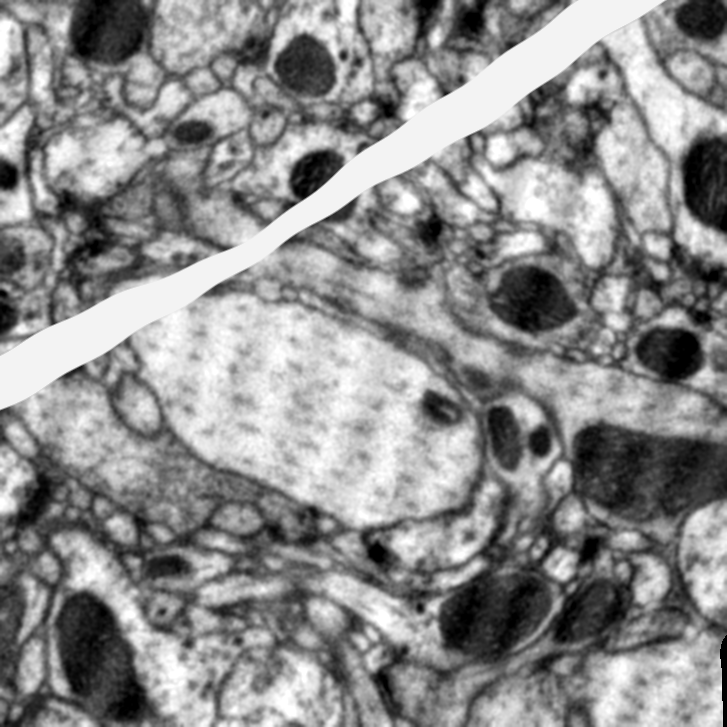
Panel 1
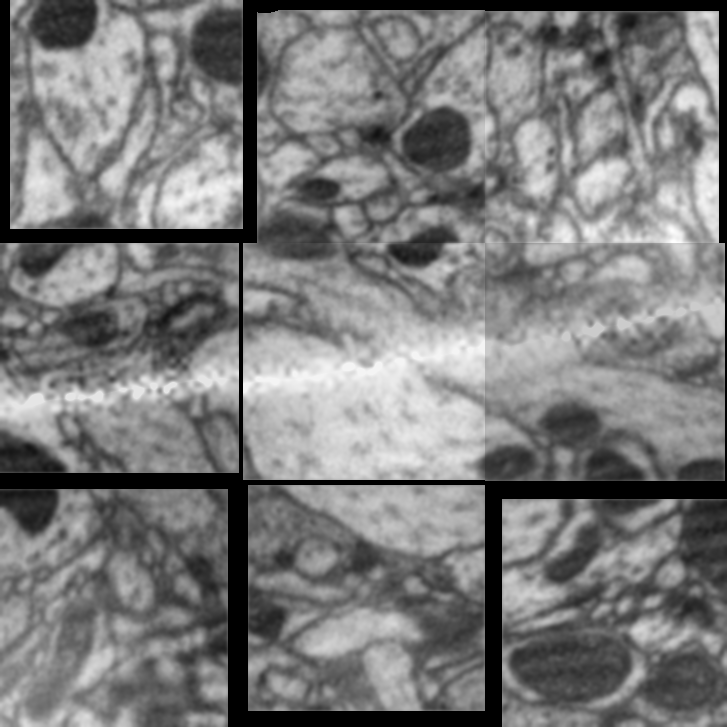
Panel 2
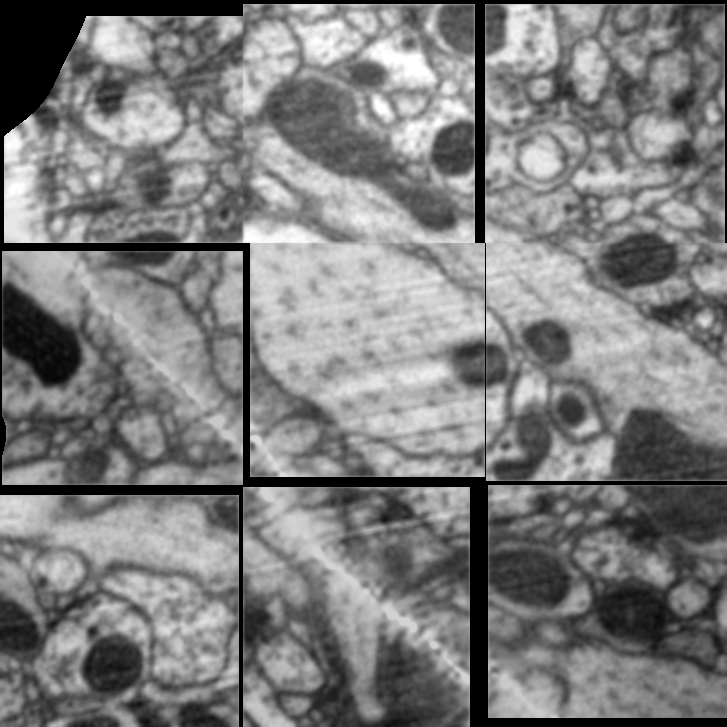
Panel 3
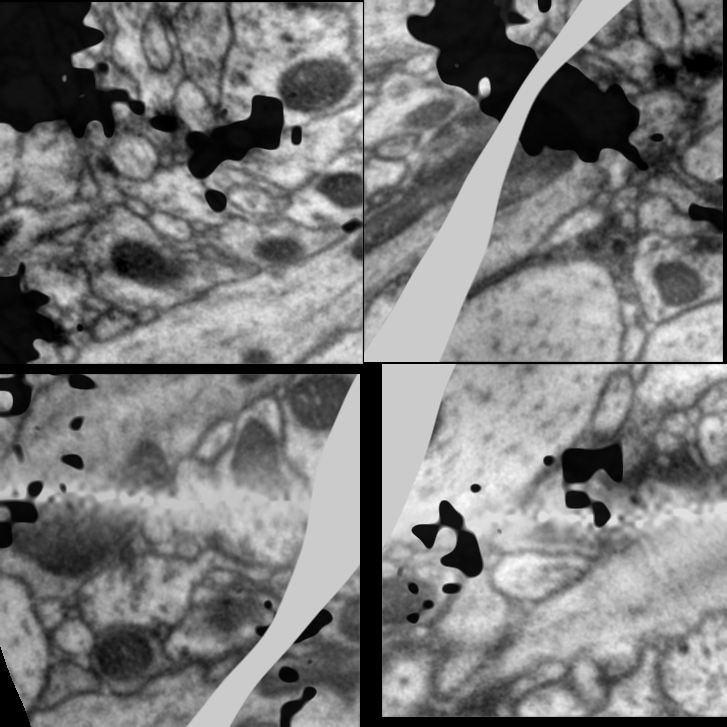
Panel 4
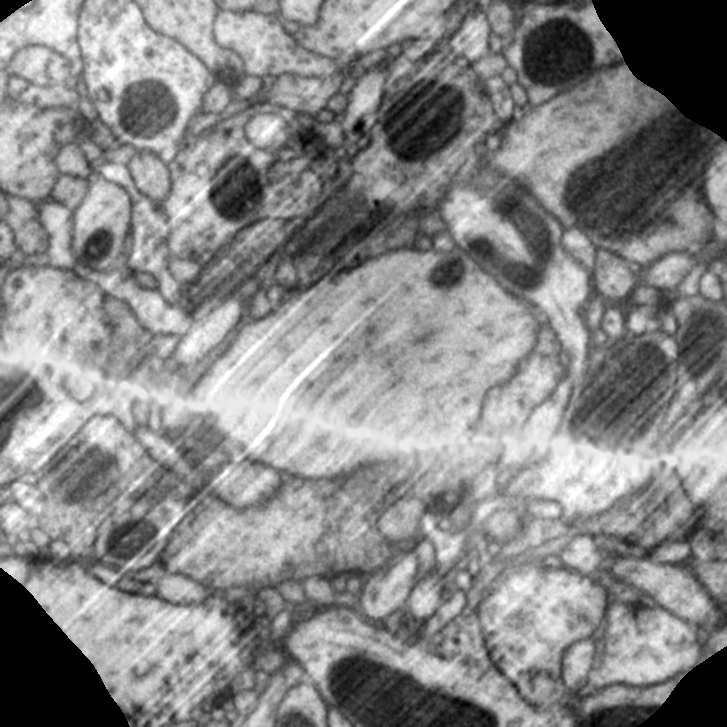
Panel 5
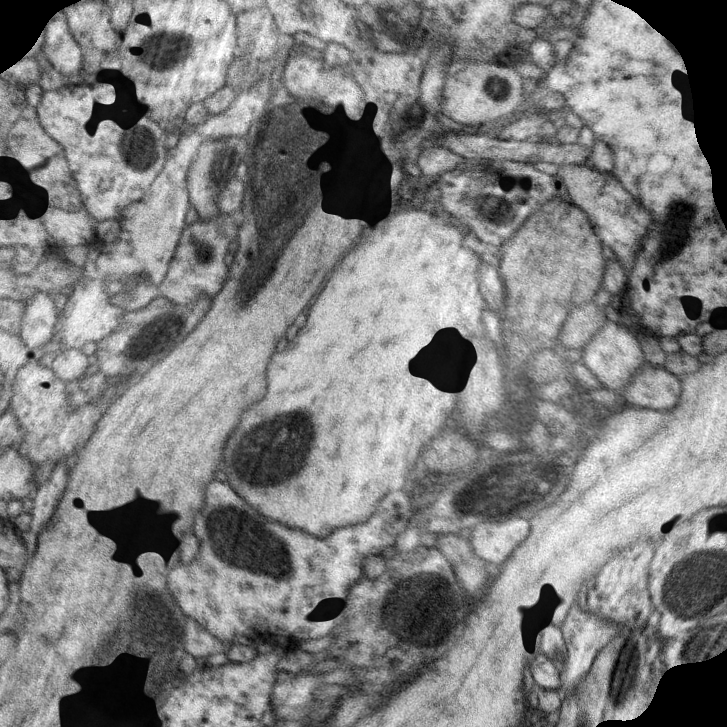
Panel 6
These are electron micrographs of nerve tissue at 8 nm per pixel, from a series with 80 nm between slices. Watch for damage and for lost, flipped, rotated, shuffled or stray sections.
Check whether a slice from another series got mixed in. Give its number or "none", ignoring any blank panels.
none

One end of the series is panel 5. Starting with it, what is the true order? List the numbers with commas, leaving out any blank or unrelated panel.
5, 1, 2, 3, 4, 6

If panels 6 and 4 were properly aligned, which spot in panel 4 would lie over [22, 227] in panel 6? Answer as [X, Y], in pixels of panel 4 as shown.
[156, 79]

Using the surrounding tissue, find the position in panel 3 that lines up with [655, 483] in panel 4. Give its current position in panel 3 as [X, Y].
[218, 467]

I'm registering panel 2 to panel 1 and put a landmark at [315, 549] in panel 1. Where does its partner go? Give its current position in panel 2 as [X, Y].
[377, 589]

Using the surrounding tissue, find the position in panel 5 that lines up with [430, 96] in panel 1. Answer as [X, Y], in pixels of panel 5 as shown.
[260, 28]

